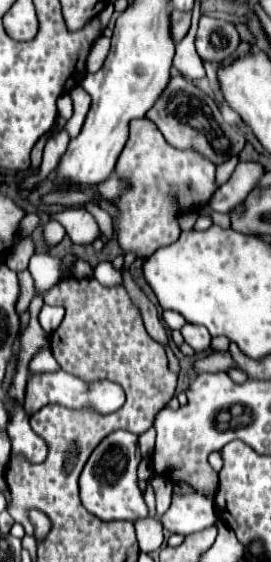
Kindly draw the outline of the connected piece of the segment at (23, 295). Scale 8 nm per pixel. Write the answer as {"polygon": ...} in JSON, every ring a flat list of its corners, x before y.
{"polygon":[[28,269,19,272,17,275,20,284,20,295,16,303,16,310,18,314,21,314,28,310,36,290,34,289,34,281]]}

